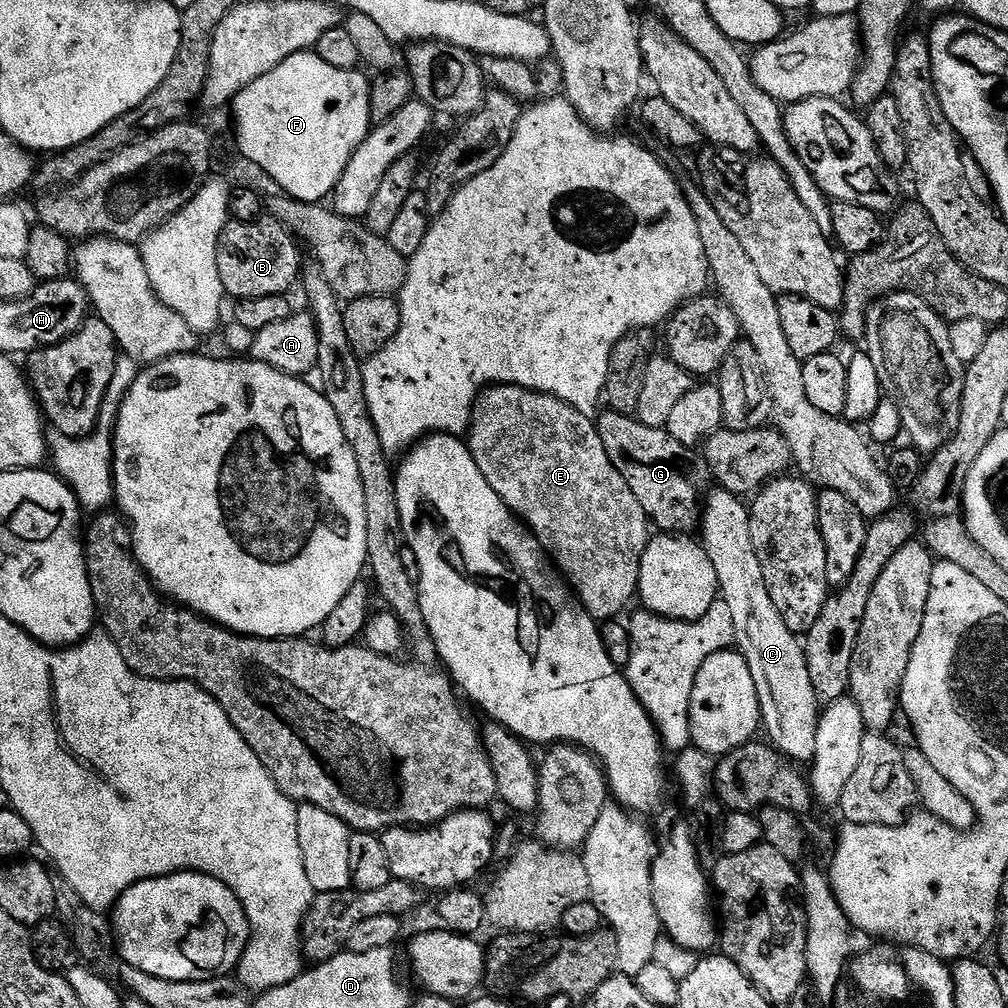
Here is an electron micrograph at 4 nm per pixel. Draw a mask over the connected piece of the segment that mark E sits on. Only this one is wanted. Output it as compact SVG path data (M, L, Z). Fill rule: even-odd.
M493 384L485 388L476 403L472 405L472 423L468 425L466 443L472 452L474 462L478 462L478 470L482 470L486 482L490 482L491 488L494 489L494 494L498 494L498 498L502 498L502 502L506 502L508 509L528 525L528 529L538 538L538 542L544 547L552 563L562 573L581 606L592 615L592 619L597 622L617 619L621 615L619 612L631 600L637 599L640 586L640 563L650 539L650 531L648 532L650 521L648 515L642 510L638 498L634 498L634 490L630 490L630 486L626 486L626 478L622 478L622 474L618 474L614 462L610 462L610 458L606 454L606 446L602 446L600 429L594 423L593 417L578 414L578 410L574 410L574 406L553 396L548 396L544 392L532 392L528 388L519 388L513 384Z

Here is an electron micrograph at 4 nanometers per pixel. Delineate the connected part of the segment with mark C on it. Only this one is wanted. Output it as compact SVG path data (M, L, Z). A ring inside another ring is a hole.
M717 487L715 491L709 491L703 501L698 528L704 531L704 553L714 566L714 574L718 574L719 599L724 600L730 609L736 635L735 647L754 677L763 731L768 731L767 739L781 756L792 762L811 761L822 708L814 694L814 686L810 686L804 645L801 637L782 622L782 614L778 614L774 601L770 599L770 590L766 590L762 562L758 562L750 538L749 505L725 488Z

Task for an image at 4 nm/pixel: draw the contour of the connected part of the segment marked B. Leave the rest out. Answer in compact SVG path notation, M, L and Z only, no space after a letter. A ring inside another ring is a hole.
M261 218L249 224L225 224L217 246L217 268L225 293L236 296L237 301L291 293L292 283L302 276L299 251L292 233L277 220Z

